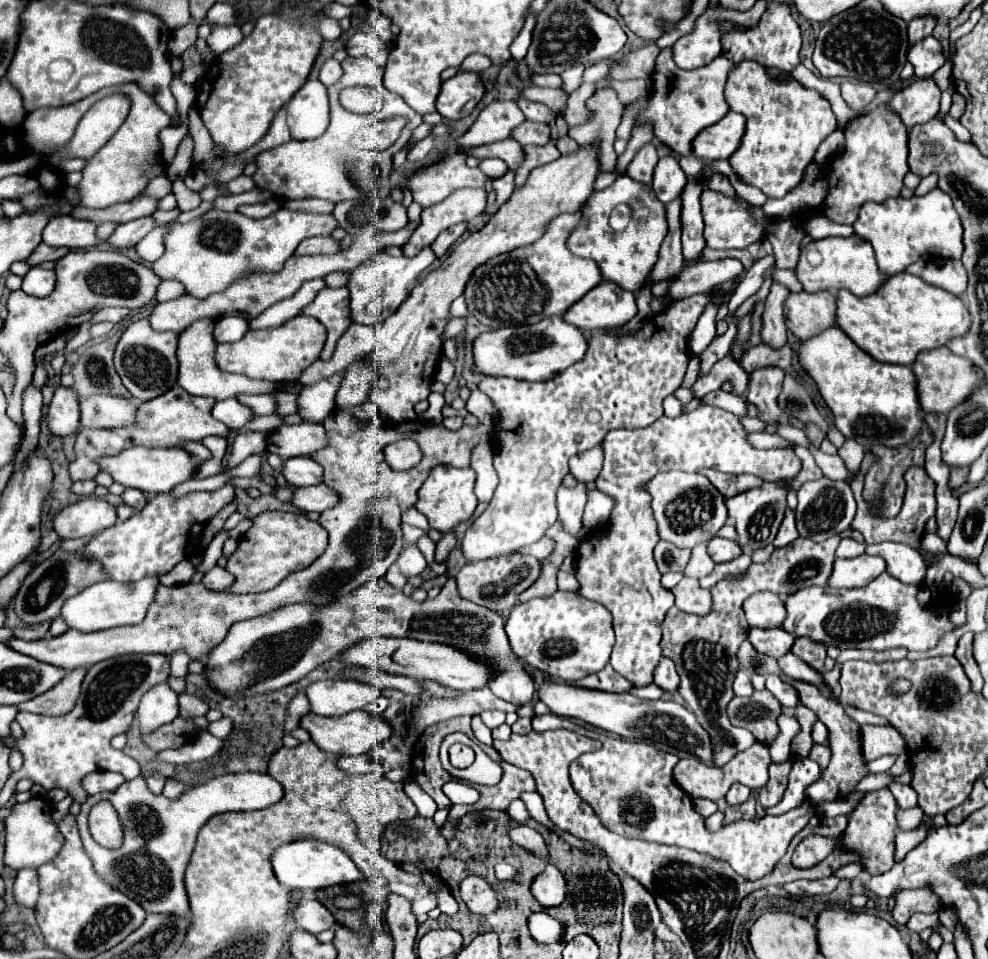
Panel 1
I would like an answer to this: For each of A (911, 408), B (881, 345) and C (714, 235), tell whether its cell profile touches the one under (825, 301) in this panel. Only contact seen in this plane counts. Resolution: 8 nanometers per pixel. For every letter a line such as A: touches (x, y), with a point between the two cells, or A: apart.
A: touches (819, 333)
B: touches (836, 308)
C: apart

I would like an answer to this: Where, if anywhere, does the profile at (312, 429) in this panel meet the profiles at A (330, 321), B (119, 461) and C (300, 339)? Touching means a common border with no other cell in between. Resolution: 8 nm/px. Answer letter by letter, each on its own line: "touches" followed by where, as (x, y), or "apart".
A: apart
B: apart
C: apart

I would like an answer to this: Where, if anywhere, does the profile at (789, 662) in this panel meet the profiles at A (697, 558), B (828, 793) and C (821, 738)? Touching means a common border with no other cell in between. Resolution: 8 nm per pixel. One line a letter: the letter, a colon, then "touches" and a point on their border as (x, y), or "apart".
A: apart
B: touches (814, 685)
C: apart

